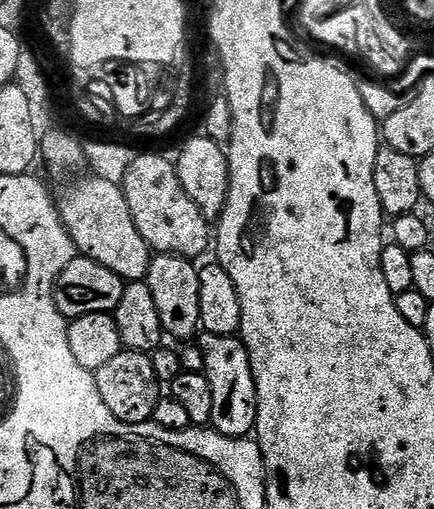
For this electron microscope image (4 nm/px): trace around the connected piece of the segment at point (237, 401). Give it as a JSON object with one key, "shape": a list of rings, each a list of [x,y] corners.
{"shape":[[[201,335],[198,347],[204,355],[204,375],[214,394],[214,414],[211,427],[224,436],[247,437],[256,427],[256,383],[250,366],[248,351],[239,335]]]}

